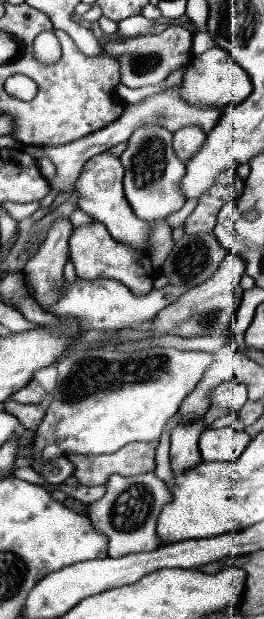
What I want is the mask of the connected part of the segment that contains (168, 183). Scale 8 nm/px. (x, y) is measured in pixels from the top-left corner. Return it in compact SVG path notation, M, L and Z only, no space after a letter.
M144 126L142 130L136 130L128 140L128 148L120 156L120 162L126 170L124 194L140 220L150 224L160 222L184 206L186 198L180 190L180 182L186 174L186 168L172 150L172 134L168 130L156 126Z

